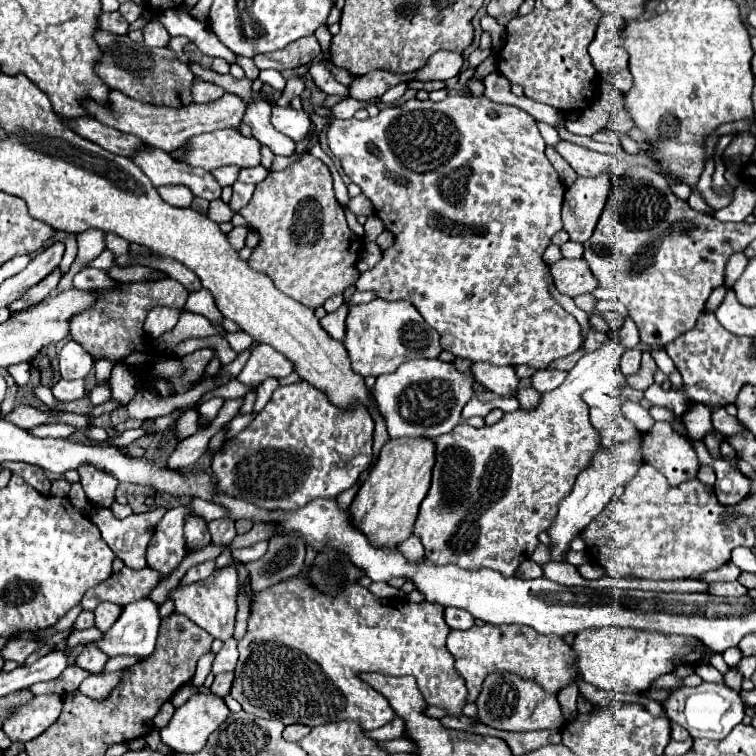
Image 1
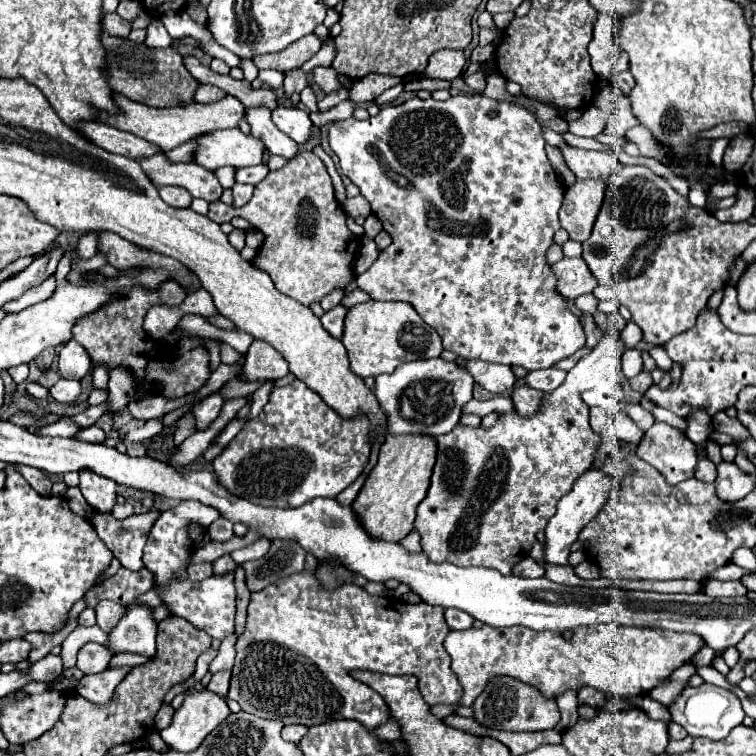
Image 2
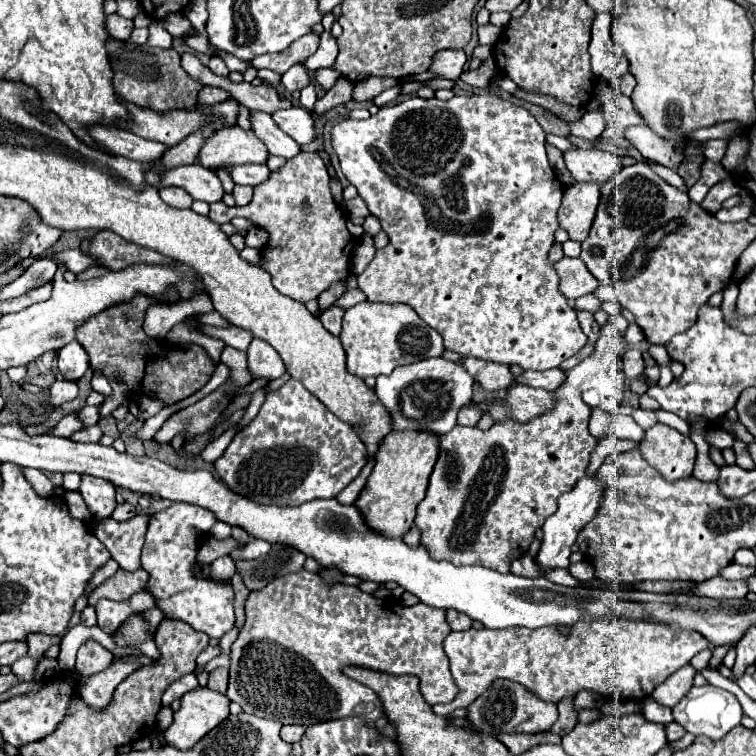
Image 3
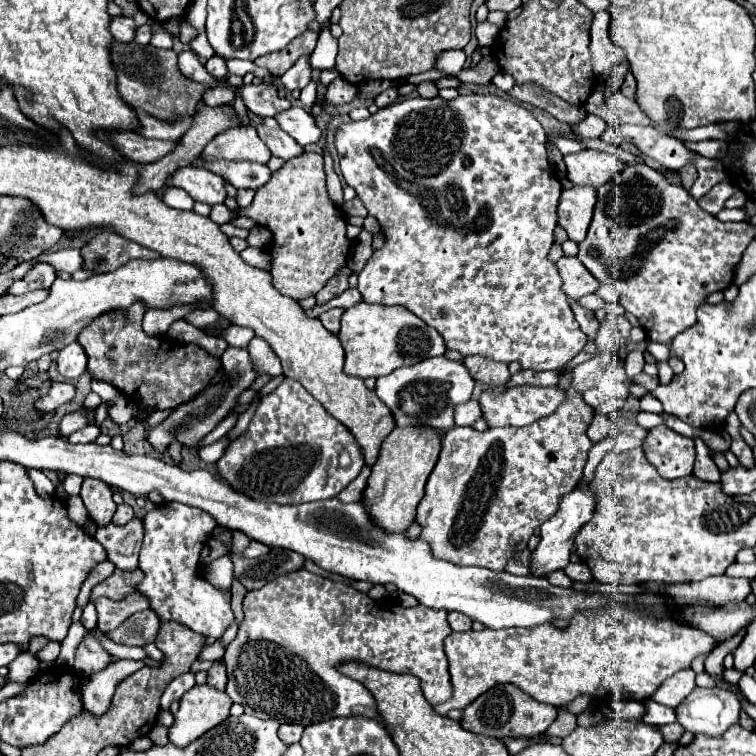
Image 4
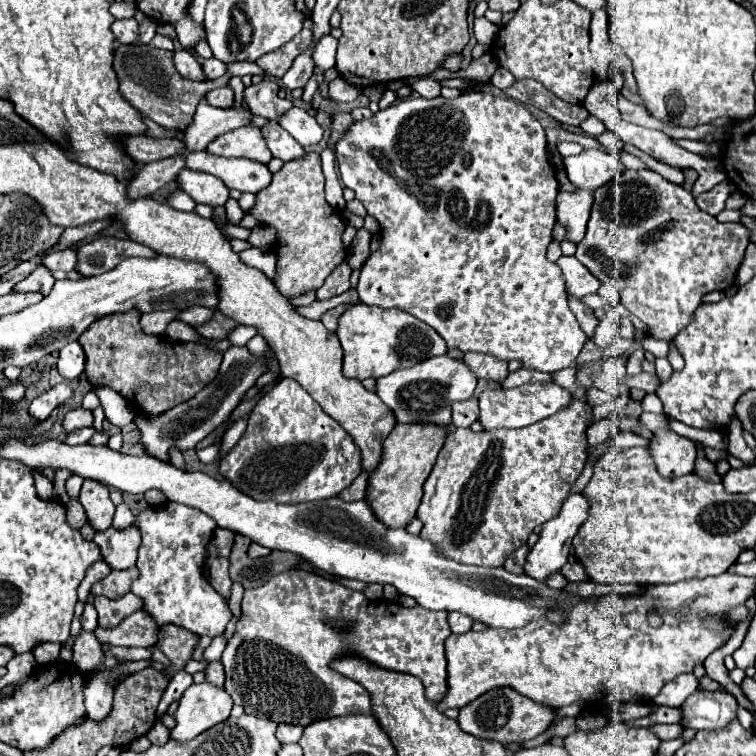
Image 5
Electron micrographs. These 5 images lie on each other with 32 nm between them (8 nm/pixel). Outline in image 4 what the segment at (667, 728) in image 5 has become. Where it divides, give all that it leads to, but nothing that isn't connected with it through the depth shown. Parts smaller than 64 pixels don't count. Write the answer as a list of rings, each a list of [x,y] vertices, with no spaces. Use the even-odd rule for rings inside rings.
[[[674,722],[674,724],[666,724],[662,728],[662,732],[664,732],[666,742],[678,742],[682,738],[682,734],[684,734],[684,728],[680,728],[680,724]]]

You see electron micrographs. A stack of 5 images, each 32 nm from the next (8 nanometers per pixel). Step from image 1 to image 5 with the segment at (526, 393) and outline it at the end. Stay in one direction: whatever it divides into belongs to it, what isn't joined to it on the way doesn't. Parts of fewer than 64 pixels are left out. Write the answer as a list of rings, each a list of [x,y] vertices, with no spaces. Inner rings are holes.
[[[524,384],[518,388],[490,388],[478,398],[480,402],[480,422],[484,430],[492,428],[522,428],[530,426],[542,418],[556,414],[562,406],[570,402],[570,392],[558,384]]]

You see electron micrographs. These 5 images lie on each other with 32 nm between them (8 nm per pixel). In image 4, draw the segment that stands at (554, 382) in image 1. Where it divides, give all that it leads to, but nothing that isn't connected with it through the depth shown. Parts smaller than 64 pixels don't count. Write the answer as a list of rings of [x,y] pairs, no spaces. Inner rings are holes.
[[[548,370],[548,372],[518,372],[512,374],[512,380],[508,382],[510,386],[520,386],[520,384],[532,384],[532,386],[558,386],[560,372]]]

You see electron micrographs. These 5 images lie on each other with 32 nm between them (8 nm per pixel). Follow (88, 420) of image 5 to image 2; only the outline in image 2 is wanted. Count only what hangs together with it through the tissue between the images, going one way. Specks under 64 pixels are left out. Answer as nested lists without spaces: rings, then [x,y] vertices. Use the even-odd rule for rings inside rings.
[[[62,418],[62,420],[54,422],[54,424],[48,424],[48,426],[42,426],[42,428],[38,428],[34,434],[42,434],[42,436],[62,436],[62,438],[72,438],[72,436],[74,436],[78,430],[80,430],[80,428],[78,428],[74,422],[70,422],[70,420]]]

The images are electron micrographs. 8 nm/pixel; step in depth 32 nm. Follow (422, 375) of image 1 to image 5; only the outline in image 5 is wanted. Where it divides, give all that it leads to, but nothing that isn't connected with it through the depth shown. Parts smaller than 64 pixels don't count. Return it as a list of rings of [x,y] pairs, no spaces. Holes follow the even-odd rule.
[[[436,356],[422,360],[412,368],[398,368],[396,372],[376,380],[376,394],[392,408],[398,424],[438,424],[452,426],[452,404],[468,400],[476,388],[476,376],[462,360]]]

